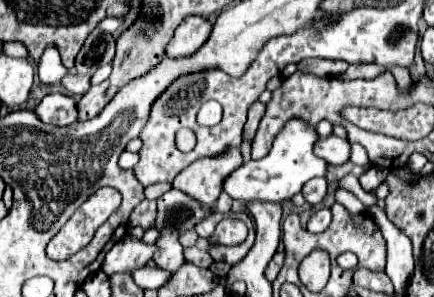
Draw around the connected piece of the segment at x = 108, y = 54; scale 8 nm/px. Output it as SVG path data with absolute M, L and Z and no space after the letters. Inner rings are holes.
M94 28L76 58L76 72L92 76L96 68L100 68L102 64L110 64L114 58L114 46L116 38L112 34Z

